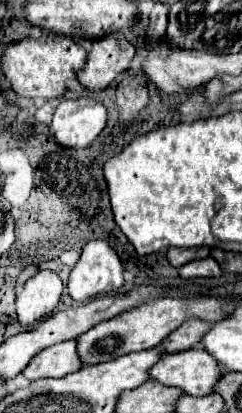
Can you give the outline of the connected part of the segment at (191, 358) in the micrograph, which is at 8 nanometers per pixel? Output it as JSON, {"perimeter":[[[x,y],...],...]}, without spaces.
{"perimeter":[[[204,348],[166,354],[150,372],[160,384],[182,388],[190,396],[210,394],[216,380],[222,376],[220,364],[216,364],[216,360]]]}

